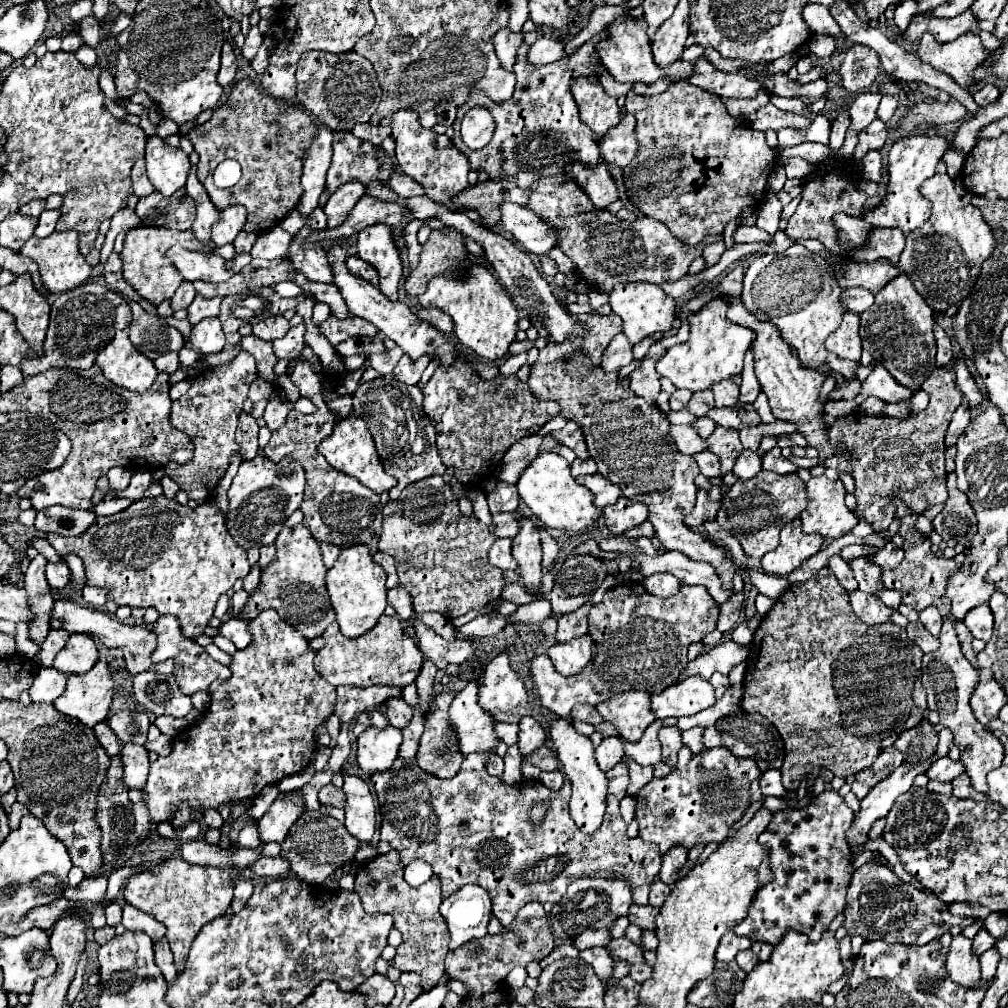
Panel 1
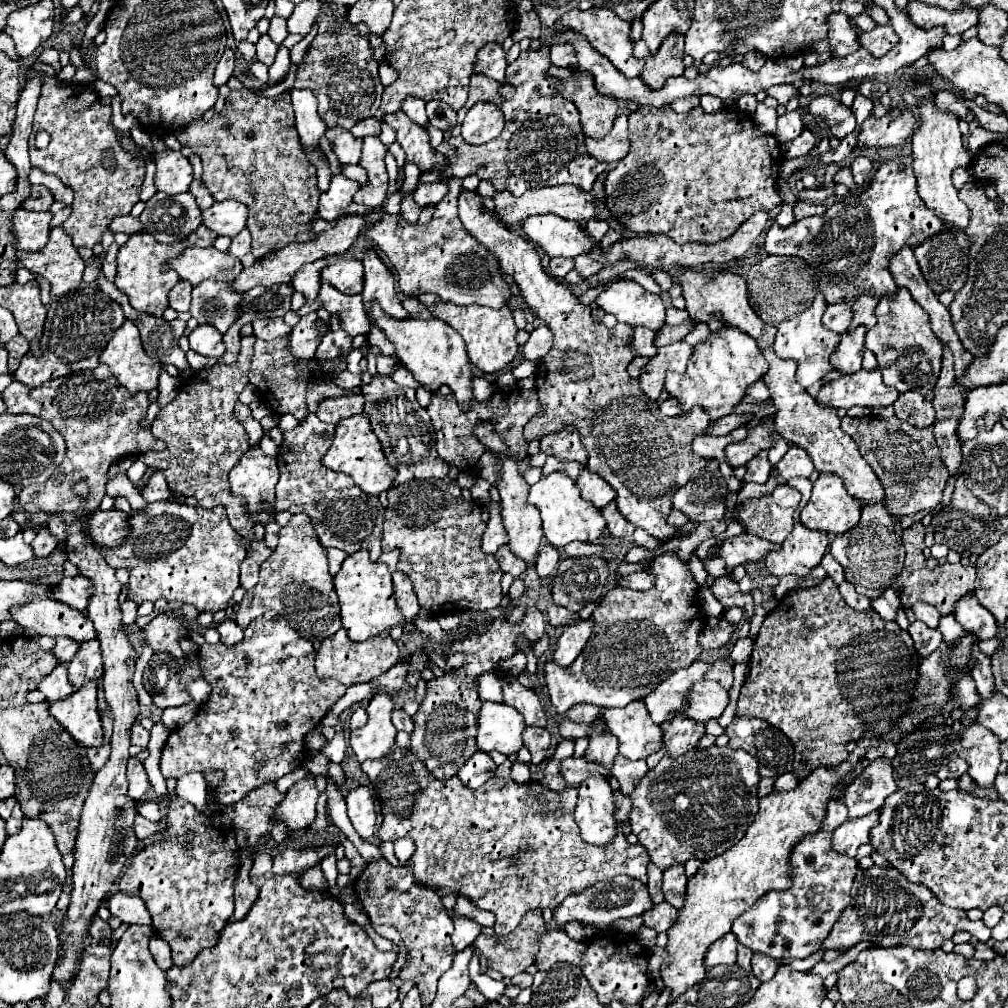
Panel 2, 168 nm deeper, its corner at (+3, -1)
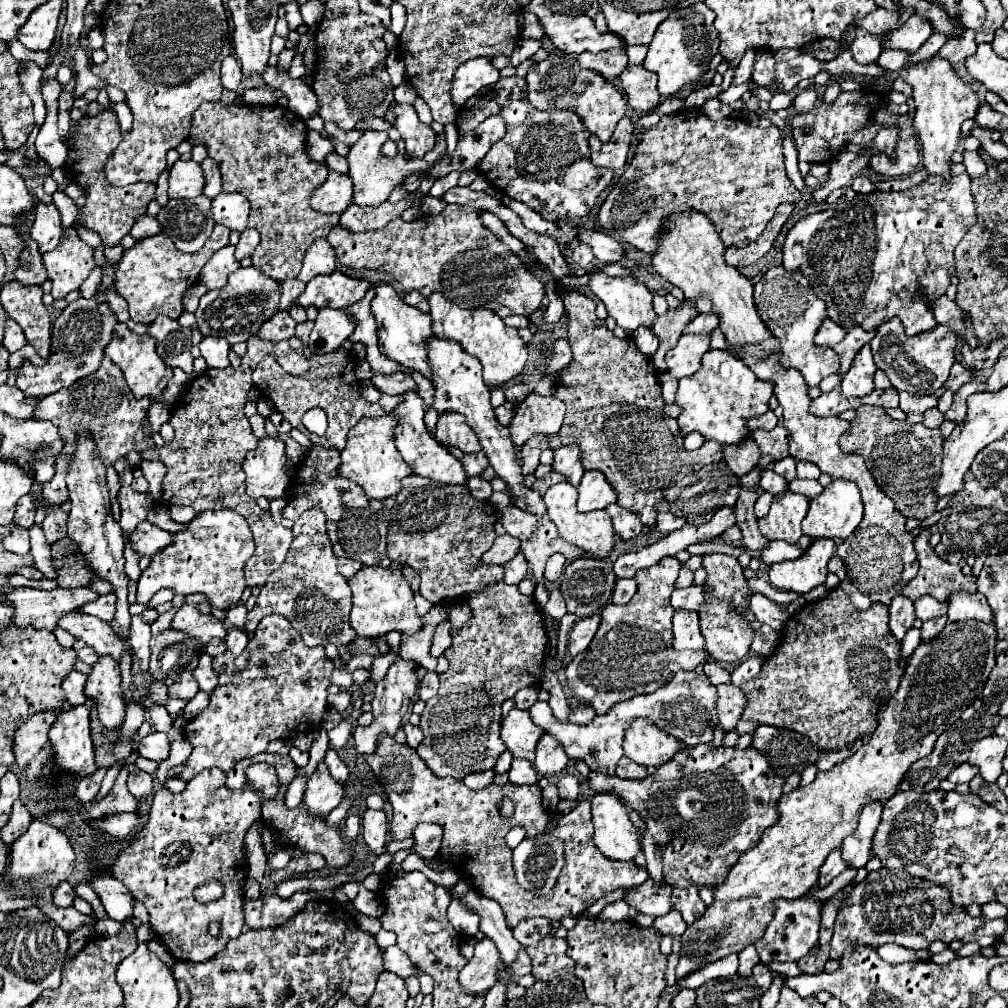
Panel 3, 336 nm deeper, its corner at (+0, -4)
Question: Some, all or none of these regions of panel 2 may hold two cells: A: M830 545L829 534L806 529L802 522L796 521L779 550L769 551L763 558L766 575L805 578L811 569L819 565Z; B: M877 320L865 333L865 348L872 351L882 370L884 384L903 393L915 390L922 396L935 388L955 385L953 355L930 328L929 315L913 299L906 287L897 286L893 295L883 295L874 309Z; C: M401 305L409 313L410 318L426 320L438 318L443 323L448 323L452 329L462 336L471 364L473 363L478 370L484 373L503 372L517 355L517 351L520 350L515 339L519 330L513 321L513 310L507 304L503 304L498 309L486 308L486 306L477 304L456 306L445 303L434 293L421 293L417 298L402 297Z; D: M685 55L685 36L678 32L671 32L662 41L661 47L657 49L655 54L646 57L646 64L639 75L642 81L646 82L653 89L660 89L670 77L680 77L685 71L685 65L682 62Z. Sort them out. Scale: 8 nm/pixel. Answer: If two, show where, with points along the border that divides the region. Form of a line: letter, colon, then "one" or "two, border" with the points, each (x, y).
A: one
B: two, border (941, 343), (940, 370), (934, 385), (935, 387)
C: two, border (417, 297), (433, 313), (434, 317)
D: one

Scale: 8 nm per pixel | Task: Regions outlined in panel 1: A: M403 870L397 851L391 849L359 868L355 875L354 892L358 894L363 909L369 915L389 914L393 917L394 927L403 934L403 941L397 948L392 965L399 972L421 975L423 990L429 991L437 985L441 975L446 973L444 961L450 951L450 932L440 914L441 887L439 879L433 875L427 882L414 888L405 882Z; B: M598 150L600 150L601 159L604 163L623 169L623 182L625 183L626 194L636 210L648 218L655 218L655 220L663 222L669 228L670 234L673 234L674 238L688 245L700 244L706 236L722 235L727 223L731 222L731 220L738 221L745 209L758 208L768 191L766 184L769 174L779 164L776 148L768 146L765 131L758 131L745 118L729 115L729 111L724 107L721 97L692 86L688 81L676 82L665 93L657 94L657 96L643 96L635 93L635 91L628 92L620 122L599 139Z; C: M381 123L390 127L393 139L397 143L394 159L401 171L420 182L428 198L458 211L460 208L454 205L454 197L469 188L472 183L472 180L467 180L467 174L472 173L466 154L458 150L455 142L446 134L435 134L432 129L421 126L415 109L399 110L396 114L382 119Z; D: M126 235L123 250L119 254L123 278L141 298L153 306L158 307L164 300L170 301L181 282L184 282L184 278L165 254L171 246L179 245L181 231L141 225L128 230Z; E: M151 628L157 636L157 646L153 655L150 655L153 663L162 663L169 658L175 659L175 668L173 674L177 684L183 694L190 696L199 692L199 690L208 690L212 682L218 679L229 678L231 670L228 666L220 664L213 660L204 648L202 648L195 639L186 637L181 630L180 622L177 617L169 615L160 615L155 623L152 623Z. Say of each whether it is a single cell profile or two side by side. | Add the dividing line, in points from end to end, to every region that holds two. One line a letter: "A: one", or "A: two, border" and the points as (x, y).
A: one
B: two, border (623, 112), (628, 112), (634, 117), (633, 131), (637, 146), (635, 156), (622, 168)
C: one
D: one
E: one

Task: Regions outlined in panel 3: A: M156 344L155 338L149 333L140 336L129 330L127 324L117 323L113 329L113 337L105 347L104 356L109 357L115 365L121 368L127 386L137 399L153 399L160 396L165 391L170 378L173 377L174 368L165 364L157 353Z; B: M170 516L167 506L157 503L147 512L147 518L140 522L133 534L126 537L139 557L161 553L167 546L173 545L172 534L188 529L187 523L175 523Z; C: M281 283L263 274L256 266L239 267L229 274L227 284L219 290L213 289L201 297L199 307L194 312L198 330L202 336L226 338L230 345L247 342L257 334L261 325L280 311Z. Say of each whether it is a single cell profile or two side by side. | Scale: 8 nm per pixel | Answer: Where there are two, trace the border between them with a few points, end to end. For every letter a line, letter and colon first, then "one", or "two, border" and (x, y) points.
A: one
B: two, border (145, 519), (162, 529), (166, 529), (171, 534)
C: one

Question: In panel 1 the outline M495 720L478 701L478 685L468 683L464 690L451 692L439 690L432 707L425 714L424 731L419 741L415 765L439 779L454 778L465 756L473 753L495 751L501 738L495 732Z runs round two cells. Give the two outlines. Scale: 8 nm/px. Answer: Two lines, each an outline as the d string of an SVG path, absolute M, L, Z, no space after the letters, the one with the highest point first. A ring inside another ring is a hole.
M468 683L456 693L449 708L449 721L458 737L458 750L468 756L473 753L495 751L501 738L495 732L495 720L478 701L478 685Z
M439 690L432 707L425 714L424 731L419 741L415 765L423 772L428 772L439 779L454 778L464 762L465 755L458 750L458 737L450 725L449 708L455 699L456 692Z

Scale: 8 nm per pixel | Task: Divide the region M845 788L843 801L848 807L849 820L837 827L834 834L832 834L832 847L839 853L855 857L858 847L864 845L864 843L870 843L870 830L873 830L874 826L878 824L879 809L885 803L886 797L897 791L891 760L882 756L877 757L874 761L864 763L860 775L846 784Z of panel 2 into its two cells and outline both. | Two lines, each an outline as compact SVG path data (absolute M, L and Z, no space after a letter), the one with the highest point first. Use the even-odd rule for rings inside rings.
M882 756L864 763L860 775L845 788L843 801L848 807L849 819L881 809L886 797L897 791L891 760Z
M879 810L842 823L832 834L834 850L845 853L849 857L855 857L858 847L864 843L870 843L870 830L878 824L878 818L880 818Z

